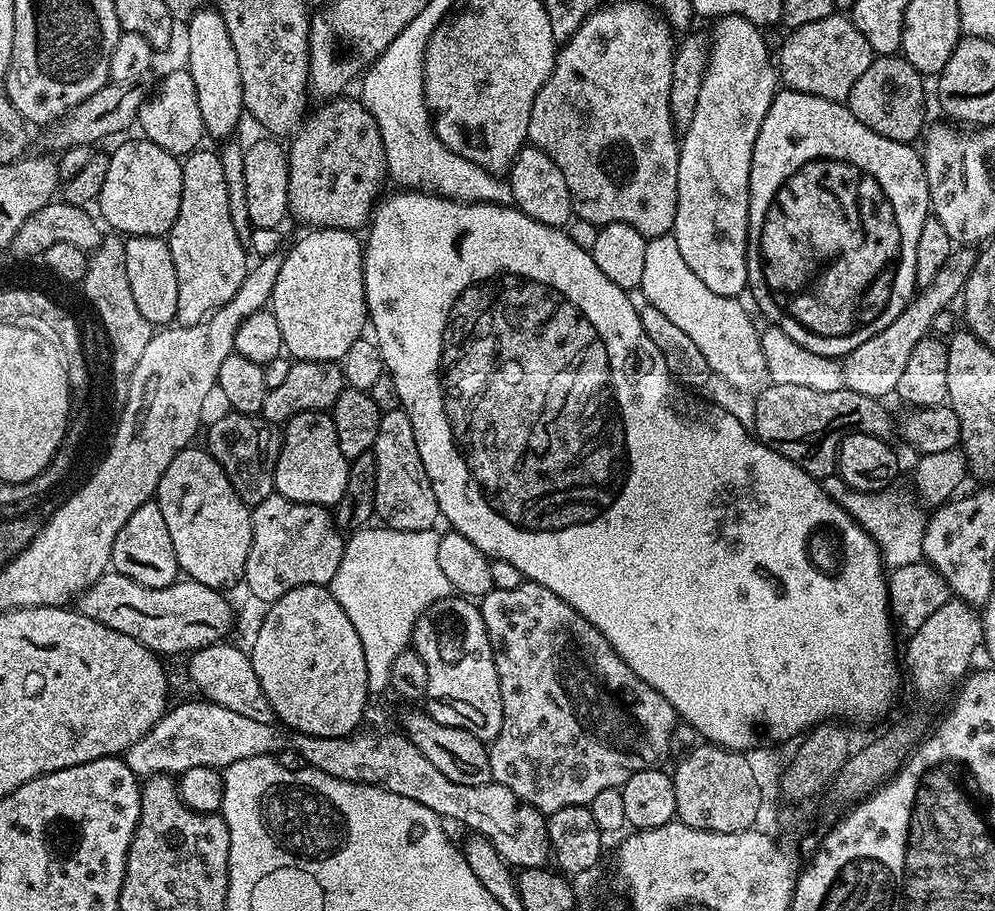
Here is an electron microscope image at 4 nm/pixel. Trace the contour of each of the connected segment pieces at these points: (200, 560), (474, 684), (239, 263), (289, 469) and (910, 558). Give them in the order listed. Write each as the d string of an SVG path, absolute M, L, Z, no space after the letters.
M196 447L184 448L174 462L166 466L166 474L162 474L158 482L154 499L162 510L162 518L166 518L170 542L174 542L174 554L180 563L181 573L189 580L202 582L202 586L228 590L231 584L239 585L244 578L252 541L252 514L249 505L244 504L234 486L230 486L230 478L226 478L222 466L218 466L215 458L203 447Z
M451 594L434 602L417 618L413 627L411 647L426 668L426 711L442 726L454 726L474 734L478 739L490 742L502 730L502 694L496 669L496 655L492 653L488 627L480 613L479 603L469 597Z
M204 151L190 152L183 157L182 202L178 206L178 218L174 218L174 226L166 237L178 274L175 323L180 326L194 326L226 306L238 294L238 286L242 286L250 267L249 253L238 240L230 219L230 198L226 198L220 153Z
M327 411L298 414L282 428L280 453L274 470L275 495L303 504L334 506L346 490L349 463L338 447L338 434Z
M837 473L821 479L824 493L872 536L879 546L881 559L887 567L901 568L923 559L927 515L912 501L900 500L895 492L854 491Z

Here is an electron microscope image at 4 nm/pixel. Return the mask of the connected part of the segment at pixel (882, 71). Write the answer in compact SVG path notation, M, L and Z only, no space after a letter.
M903 54L895 56L876 56L870 66L866 66L866 74L854 82L854 90L850 90L846 106L874 134L882 134L882 138L890 138L894 142L912 144L921 139L925 131L924 124L924 84L925 77L920 75Z

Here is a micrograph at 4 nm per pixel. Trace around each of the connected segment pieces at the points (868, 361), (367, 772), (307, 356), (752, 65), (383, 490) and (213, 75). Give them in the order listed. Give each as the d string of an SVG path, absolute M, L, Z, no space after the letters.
M957 247L952 256L946 258L946 266L942 266L942 270L934 274L934 282L917 291L906 310L902 310L902 314L898 314L898 318L894 318L894 322L886 326L886 330L882 330L882 334L874 334L874 338L862 342L858 350L850 350L850 354L846 354L841 363L843 387L867 396L891 397L910 362L910 354L914 354L914 346L918 346L918 342L925 340L932 332L934 316L939 311L951 309L954 304L952 299L955 296L957 299L963 293L968 275L972 273L972 267L976 264L976 257L977 253L971 247Z
M195 698L185 704L169 707L162 719L134 742L127 752L123 753L123 760L128 763L130 770L138 778L150 776L162 776L165 774L179 774L190 770L190 766L210 766L221 770L228 765L238 762L242 758L254 758L255 756L270 756L279 753L287 747L302 754L305 765L316 768L319 772L330 774L334 778L349 780L355 784L378 784L380 787L390 790L394 794L402 794L402 798L414 798L414 802L422 802L426 810L434 810L434 814L445 821L457 820L465 824L471 833L484 836L490 841L498 854L513 869L523 870L526 868L543 868L550 860L550 845L548 842L548 821L545 813L539 812L534 806L530 806L525 800L519 800L506 786L498 783L483 784L482 786L458 786L458 782L450 782L442 770L437 770L426 759L426 754L414 746L408 737L397 732L380 732L384 730L368 730L372 732L357 731L350 736L338 738L318 738L307 736L301 732L292 732L289 740L284 741L285 733L276 724L256 722L254 718L246 718L246 714L234 714L234 710L226 710L226 706L218 706L210 700Z
M314 228L305 231L305 236L283 253L278 282L270 301L270 311L278 322L282 334L283 351L293 361L313 360L319 364L338 362L354 346L354 342L365 335L369 323L364 289L364 249L362 240L355 231L347 228Z
M722 16L715 21L716 29L710 32L710 47L708 49L708 69L702 78L702 90L698 90L698 106L694 106L694 118L690 126L682 134L680 140L680 157L678 158L678 210L674 214L674 226L671 236L678 242L678 251L694 274L698 274L709 290L714 294L739 297L748 287L748 207L750 206L750 170L752 169L752 155L754 142L758 142L758 130L762 130L762 122L772 105L772 99L778 91L778 68L774 63L773 53L769 52L764 33L757 25L750 23L741 16Z
M403 408L383 413L378 426L378 438L374 438L372 451L376 467L376 510L383 523L398 531L426 531L440 516L438 498L434 498L434 486L422 466L418 454L418 442L414 442L414 426Z
M205 6L186 22L188 28L188 64L186 71L194 78L198 90L198 107L202 109L205 133L228 138L245 115L242 98L242 73L238 70L238 54L234 54L234 42L230 42L230 30L222 22L215 7Z

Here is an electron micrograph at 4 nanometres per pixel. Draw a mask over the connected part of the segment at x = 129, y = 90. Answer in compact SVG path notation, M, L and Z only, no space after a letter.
M103 84L90 98L86 98L77 108L71 108L64 116L61 116L55 124L47 129L44 136L44 144L53 153L59 154L66 148L73 148L79 144L96 146L99 140L107 136L116 136L124 132L132 123L137 123L142 109L146 103L146 95L140 86L130 84Z

